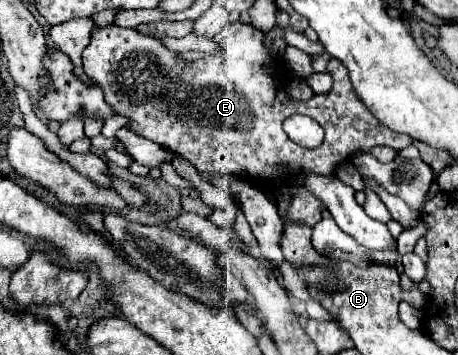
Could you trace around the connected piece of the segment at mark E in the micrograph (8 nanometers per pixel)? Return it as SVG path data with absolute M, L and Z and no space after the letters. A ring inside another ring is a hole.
M233 22L221 30L219 38L221 40L217 52L205 54L201 60L187 62L179 58L179 52L169 50L159 40L143 36L137 30L119 28L115 24L107 28L95 26L91 44L83 50L83 68L85 74L99 88L103 88L105 102L113 108L113 112L131 120L127 124L131 132L183 156L199 170L203 180L211 182L211 178L215 176L243 178L257 184L273 198L275 194L287 192L289 206L281 216L283 224L291 222L301 226L315 226L321 220L321 212L325 210L325 204L300 185L299 179L303 172L333 176L337 166L351 162L351 156L355 156L357 152L369 152L373 146L389 146L395 152L401 152L411 144L409 136L391 132L365 108L365 104L353 94L347 68L337 58L331 58L327 64L327 72L333 78L333 88L325 94L315 94L309 102L297 102L287 94L279 94L275 98L275 92L285 92L281 78L289 76L289 70L285 68L281 58L275 58L269 54L269 50L265 50L265 34L261 30L253 28L251 24ZM333 92L341 92L341 100ZM293 114L305 114L317 120L325 131L325 142L314 149L307 149L289 140L289 136L283 132L283 120ZM275 166L285 166L285 176L281 176Z

